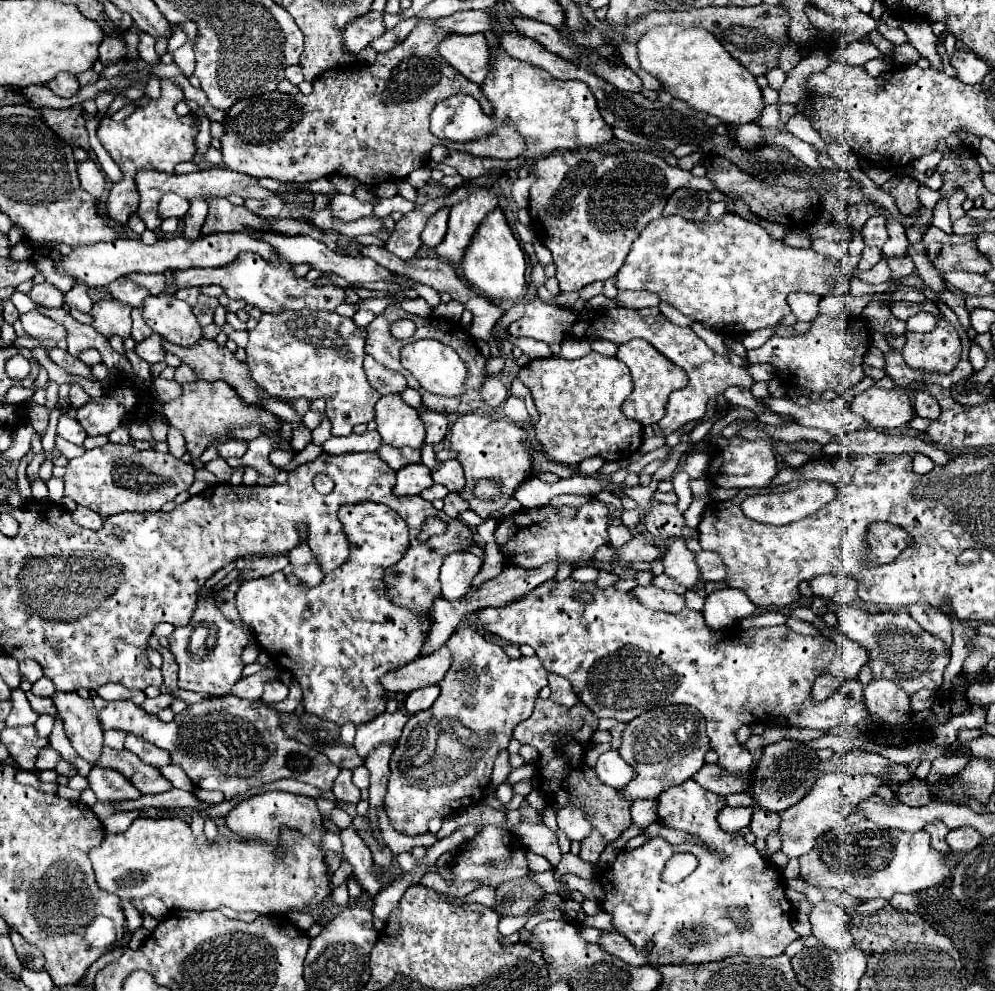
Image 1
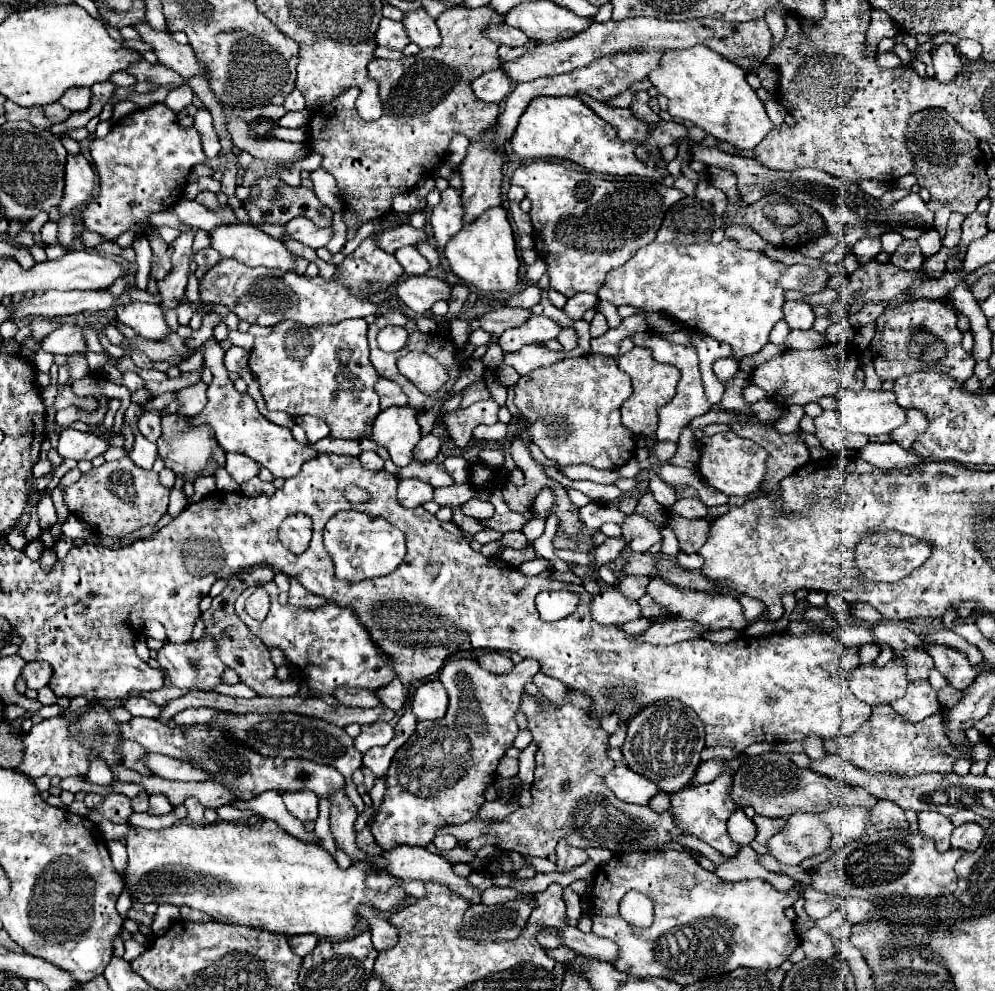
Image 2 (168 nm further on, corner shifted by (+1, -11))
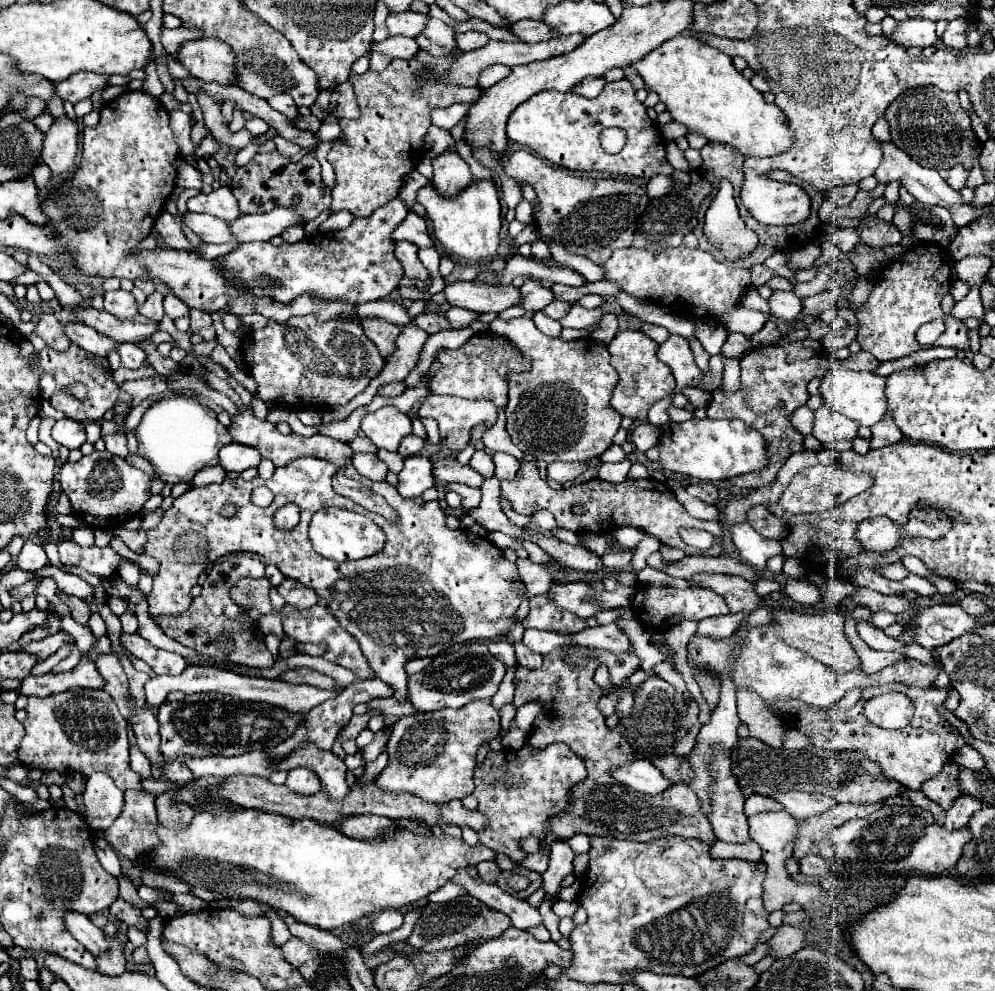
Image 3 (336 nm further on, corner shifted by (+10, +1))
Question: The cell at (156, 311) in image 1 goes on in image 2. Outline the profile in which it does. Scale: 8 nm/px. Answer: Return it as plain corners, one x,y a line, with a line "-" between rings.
145,302
119,304
115,306
115,314
119,322
131,326
139,336
147,340
161,340
169,332
163,312
157,304
145,304

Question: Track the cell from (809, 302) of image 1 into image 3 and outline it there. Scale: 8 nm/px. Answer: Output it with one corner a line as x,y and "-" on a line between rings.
774,290
774,294
768,300
770,304
770,312
778,318
784,320
796,320
800,310
802,310
802,300
794,294
794,292
782,292
782,290

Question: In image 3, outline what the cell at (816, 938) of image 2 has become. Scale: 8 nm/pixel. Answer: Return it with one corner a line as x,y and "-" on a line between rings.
782,924
776,932
776,936
770,940
772,946
772,956
782,958
798,952
806,944
806,932
788,924

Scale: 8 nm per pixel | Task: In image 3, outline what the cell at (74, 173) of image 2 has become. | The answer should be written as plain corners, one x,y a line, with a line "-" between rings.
66,116
54,120
46,132
42,160
54,176
70,176
76,170
78,152
78,126

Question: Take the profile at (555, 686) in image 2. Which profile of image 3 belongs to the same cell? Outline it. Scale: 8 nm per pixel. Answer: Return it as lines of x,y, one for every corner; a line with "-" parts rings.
522,642
514,644
514,648
516,648
516,658
518,658
518,664
520,664
520,666
526,666
526,668
530,668
530,670
542,668
542,656
540,656
540,654
530,652

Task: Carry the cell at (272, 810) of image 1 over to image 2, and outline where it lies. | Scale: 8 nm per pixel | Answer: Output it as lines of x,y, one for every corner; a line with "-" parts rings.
285,792
283,800
287,810
301,822
315,820
319,814
319,798
315,796
315,792

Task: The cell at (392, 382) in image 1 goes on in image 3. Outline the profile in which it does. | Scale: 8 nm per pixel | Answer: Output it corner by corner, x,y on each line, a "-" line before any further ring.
390,382
390,384
380,386
380,388
378,388
378,394
380,394
380,396
398,396
398,394
402,394
404,390
406,390
406,388
404,388
402,382

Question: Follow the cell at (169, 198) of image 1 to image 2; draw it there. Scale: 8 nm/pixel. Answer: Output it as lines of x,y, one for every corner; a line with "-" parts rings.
179,200
175,204
175,212
179,214
181,222
193,226
193,228
201,228
201,230
213,230
215,226
223,226
223,224
237,224
237,218
231,210
231,206
225,206
223,212
211,212
207,210
203,204
195,202
195,200

